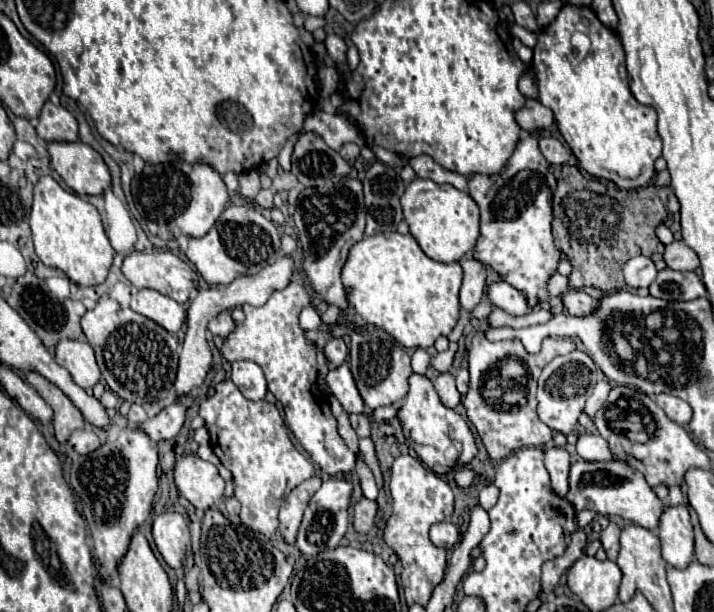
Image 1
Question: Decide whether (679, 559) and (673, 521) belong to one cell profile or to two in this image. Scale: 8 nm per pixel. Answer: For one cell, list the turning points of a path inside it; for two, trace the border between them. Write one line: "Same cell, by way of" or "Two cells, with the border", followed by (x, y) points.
Same cell, by way of (676, 538)

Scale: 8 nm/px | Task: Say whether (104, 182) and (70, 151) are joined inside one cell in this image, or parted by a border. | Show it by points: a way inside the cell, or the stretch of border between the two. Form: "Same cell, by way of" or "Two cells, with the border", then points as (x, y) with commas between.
Same cell, by way of (96, 183)

